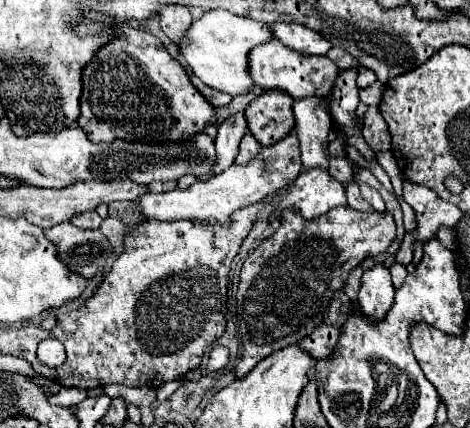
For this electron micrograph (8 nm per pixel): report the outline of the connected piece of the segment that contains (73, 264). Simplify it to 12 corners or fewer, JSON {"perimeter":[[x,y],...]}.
{"perimeter":[[45,229],[69,271],[93,277],[111,255],[101,231]]}

